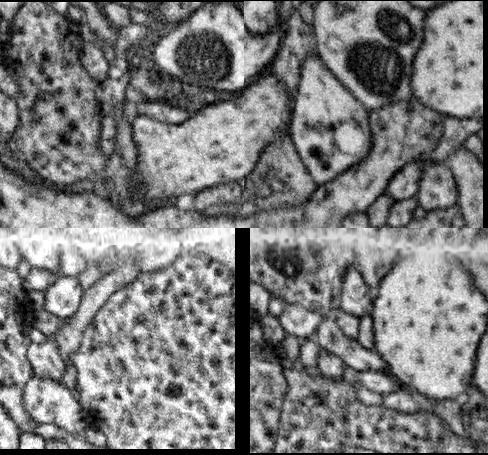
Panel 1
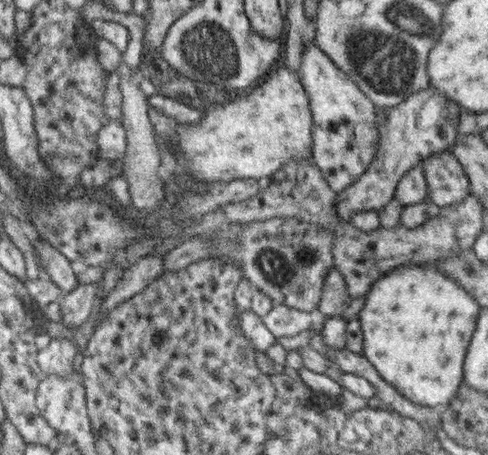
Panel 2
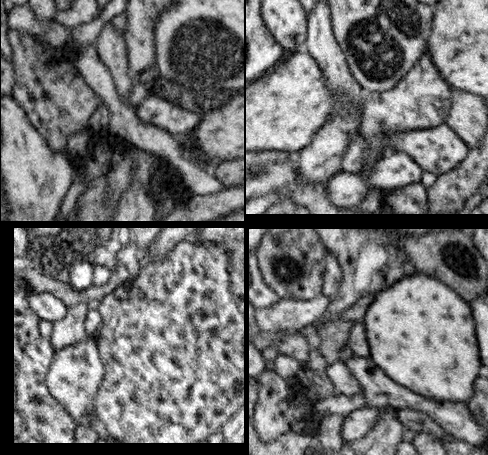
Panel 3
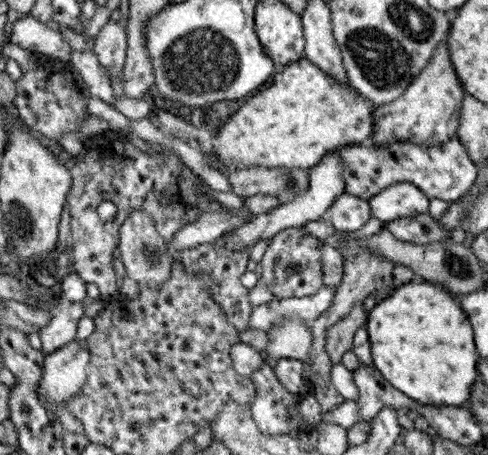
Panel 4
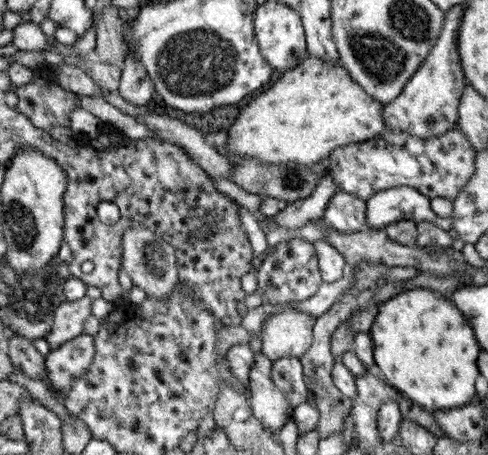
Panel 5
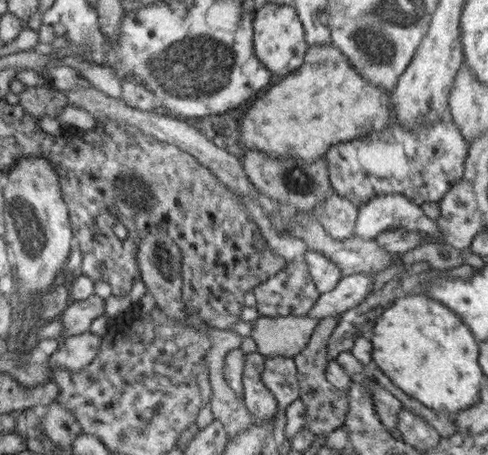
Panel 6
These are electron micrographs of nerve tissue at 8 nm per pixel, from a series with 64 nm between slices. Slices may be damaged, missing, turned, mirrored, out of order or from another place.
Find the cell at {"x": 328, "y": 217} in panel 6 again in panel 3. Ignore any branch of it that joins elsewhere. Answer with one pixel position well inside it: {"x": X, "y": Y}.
{"x": 347, "y": 189}

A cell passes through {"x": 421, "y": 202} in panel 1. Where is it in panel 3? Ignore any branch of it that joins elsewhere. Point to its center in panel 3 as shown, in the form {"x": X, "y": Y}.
{"x": 438, "y": 150}

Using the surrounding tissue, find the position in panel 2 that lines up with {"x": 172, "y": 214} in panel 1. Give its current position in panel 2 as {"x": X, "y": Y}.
{"x": 188, "y": 210}

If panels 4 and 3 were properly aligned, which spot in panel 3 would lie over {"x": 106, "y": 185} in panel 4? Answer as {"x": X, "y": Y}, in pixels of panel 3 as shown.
{"x": 103, "y": 179}

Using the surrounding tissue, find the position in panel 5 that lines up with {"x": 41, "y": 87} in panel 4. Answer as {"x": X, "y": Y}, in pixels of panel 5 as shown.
{"x": 41, "y": 87}

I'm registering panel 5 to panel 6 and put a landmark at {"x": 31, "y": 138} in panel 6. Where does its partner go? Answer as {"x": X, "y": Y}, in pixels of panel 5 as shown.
{"x": 33, "y": 142}

